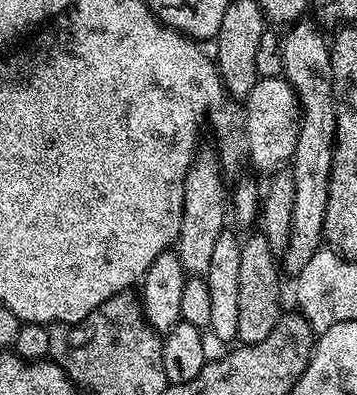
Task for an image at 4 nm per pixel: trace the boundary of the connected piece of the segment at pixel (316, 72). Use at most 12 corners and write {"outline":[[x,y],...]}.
{"outline":[[314,21],[282,35],[282,77],[301,117],[297,204],[281,266],[320,250],[335,155],[328,39]]}

